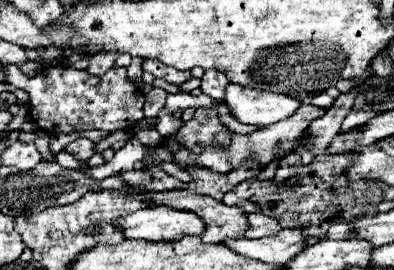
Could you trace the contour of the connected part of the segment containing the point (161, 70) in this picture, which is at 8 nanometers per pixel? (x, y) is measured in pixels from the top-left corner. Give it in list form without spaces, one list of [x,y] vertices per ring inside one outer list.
[[[144,60],[142,66],[144,66],[144,70],[152,72],[156,78],[162,78],[162,80],[176,84],[176,86],[180,86],[192,78],[192,74],[188,70],[176,70],[172,66],[164,66],[160,60]]]

